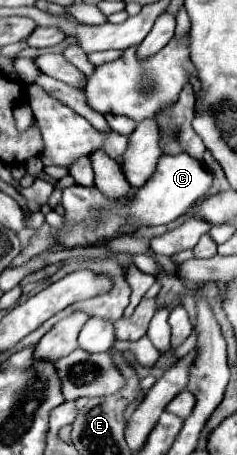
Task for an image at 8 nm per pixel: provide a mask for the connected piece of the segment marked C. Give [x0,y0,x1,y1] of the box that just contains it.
[57,154,213,248]

